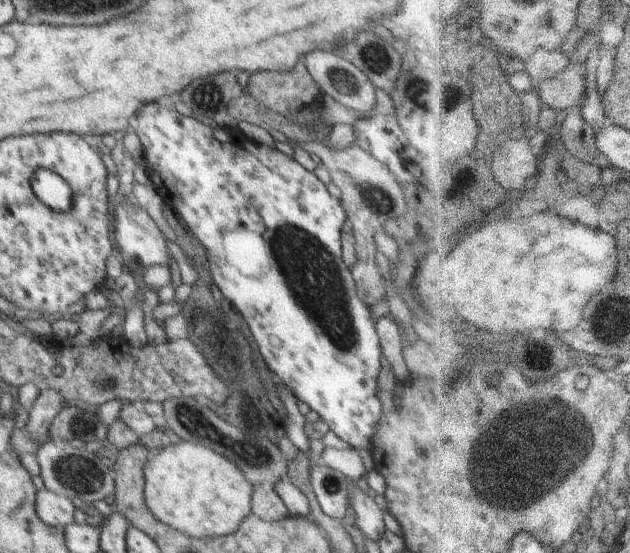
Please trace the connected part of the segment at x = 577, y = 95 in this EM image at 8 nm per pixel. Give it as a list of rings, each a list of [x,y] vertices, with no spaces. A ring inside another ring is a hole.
[[[571,64],[564,72],[545,80],[539,88],[544,106],[566,112],[586,104],[588,65]]]

